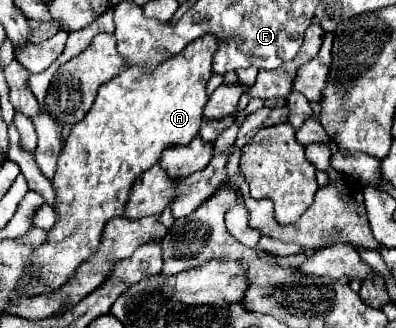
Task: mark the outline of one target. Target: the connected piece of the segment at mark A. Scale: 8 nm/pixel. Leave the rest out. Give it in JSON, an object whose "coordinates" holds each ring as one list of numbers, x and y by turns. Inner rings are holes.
{"coordinates":[[204,34,202,38,190,42,186,50,172,54,170,58,160,62,154,70,146,72,142,66,126,66,116,78,100,86,90,112,86,114,84,120,74,124,72,136,68,136,60,152,58,168,52,178,52,186,58,198,56,212,60,220,48,232,46,244,42,244,32,254,32,264,40,268,38,272,40,280,34,284,26,284,22,278,20,284,28,286,24,294,36,296,36,294,42,294,46,290,56,290,62,284,66,284,68,278,74,274,76,266,94,254,104,224,114,216,122,216,122,210,124,210,124,204,126,204,126,198,134,180,144,170,152,168,158,162,166,146,188,144,198,134,200,124,202,124,202,110,208,102,206,82,212,76,212,56,216,48,218,48,218,38]]}

